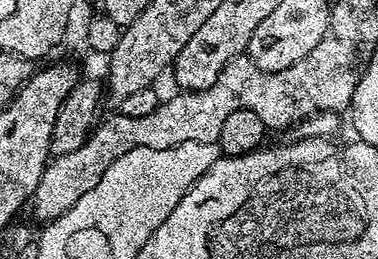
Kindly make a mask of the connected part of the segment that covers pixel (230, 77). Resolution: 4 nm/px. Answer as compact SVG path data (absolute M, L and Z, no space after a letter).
M328 37L321 40L309 57L301 57L297 65L276 71L261 69L250 55L244 53L233 57L233 61L221 69L217 81L209 85L209 89L175 93L179 95L165 100L160 107L144 115L111 115L107 120L104 118L88 135L81 149L54 156L48 162L37 189L31 194L29 212L39 225L46 225L69 213L69 209L73 209L73 205L77 205L77 201L81 201L81 197L89 193L97 181L101 181L105 169L113 165L117 157L125 157L125 153L133 149L169 149L185 141L218 143L225 117L236 109L249 109L257 113L269 129L294 128L320 111L346 112L353 101L361 74L361 59L359 63L355 51L352 44Z

